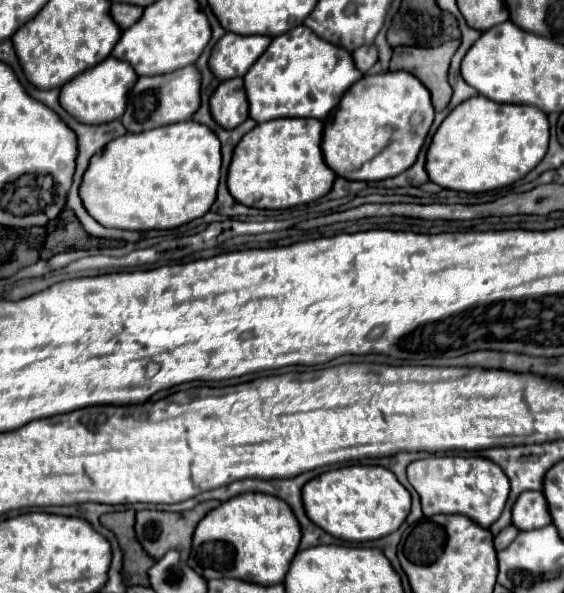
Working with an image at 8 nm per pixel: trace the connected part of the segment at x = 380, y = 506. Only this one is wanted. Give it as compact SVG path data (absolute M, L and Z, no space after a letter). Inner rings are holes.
M344 466L320 474L302 488L308 518L334 538L368 542L392 534L410 512L410 492L384 466Z

